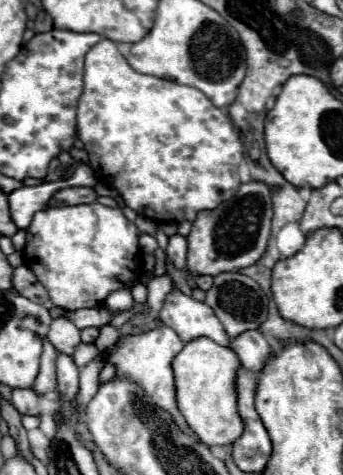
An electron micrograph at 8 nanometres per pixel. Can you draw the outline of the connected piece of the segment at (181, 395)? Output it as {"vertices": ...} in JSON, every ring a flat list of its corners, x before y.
{"vertices":[[203,337,187,343,173,359,177,409,199,441,209,447,231,445,243,435,243,423,237,413,235,395,235,371,239,365,241,363,231,349,219,347,215,341]]}

